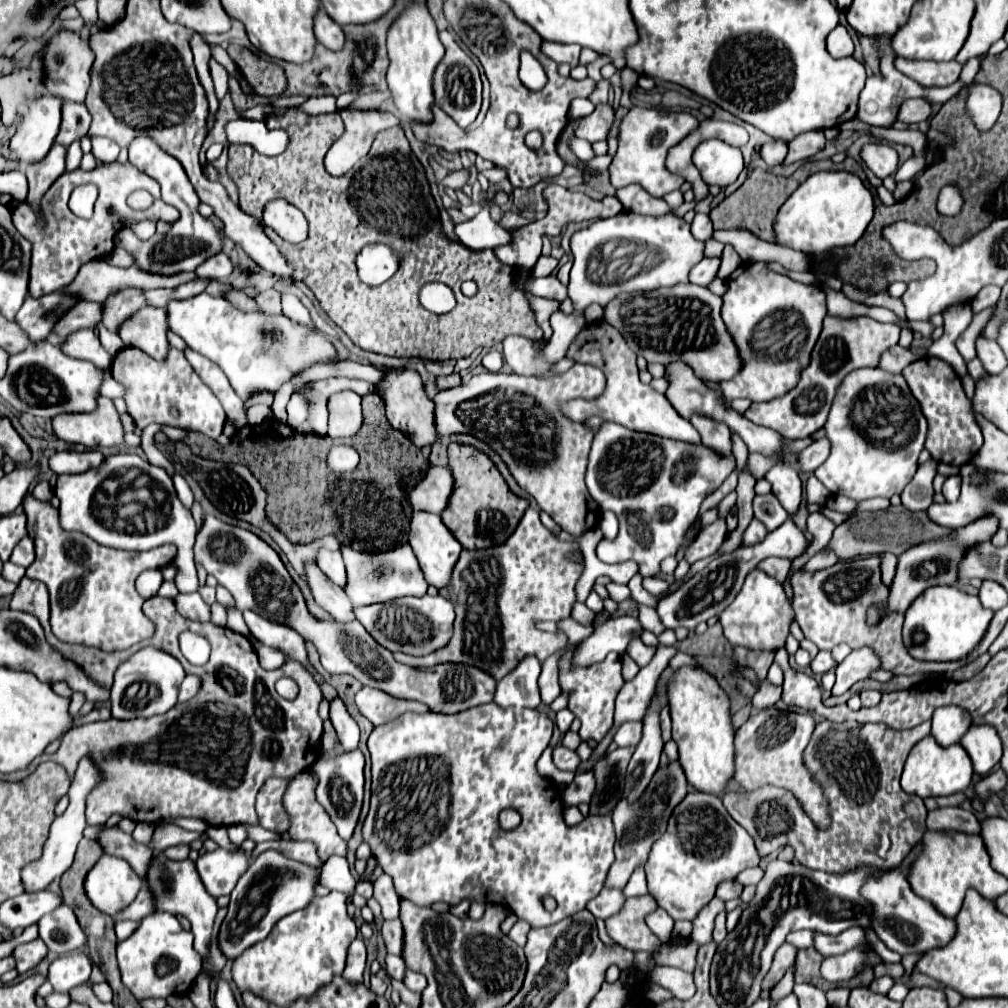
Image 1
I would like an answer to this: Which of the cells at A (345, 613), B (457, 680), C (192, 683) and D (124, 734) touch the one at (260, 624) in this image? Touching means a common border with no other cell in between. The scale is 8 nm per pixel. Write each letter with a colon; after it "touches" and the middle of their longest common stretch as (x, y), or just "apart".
A: apart
B: touches (277, 623)
C: apart
D: touches (305, 670)

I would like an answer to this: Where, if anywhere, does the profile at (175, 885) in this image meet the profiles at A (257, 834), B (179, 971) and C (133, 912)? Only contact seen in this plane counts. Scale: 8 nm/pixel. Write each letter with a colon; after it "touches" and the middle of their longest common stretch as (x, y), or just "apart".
A: apart
B: touches (193, 945)
C: touches (152, 895)

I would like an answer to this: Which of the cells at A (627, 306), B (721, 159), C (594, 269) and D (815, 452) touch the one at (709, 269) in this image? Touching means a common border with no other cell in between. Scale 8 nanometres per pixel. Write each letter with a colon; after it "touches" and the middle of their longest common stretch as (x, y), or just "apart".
A: touches (698, 284)
B: apart
C: touches (693, 267)
D: apart

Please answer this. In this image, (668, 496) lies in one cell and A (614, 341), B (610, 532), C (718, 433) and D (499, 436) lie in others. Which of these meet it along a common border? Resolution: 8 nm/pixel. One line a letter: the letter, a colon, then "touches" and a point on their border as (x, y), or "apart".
A: touches (651, 433)
B: touches (617, 520)
C: touches (715, 451)
D: touches (586, 467)

